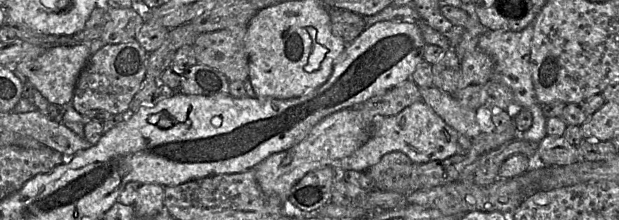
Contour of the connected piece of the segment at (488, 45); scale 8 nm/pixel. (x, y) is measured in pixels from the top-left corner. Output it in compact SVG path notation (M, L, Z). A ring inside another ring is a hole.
M534 22L522 31L487 30L479 38L477 49L488 54L495 63L492 81L499 81L508 86L514 93L514 106L512 108L527 108L533 115L533 123L526 131L519 134L519 138L539 143L546 133L547 118L543 115L542 105L537 101L531 75L531 43L534 31Z

